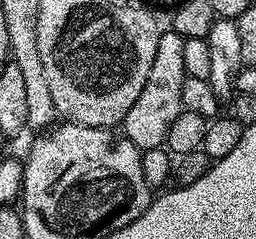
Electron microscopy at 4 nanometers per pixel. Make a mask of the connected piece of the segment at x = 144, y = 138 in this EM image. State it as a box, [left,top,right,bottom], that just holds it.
[122,30,184,153]

